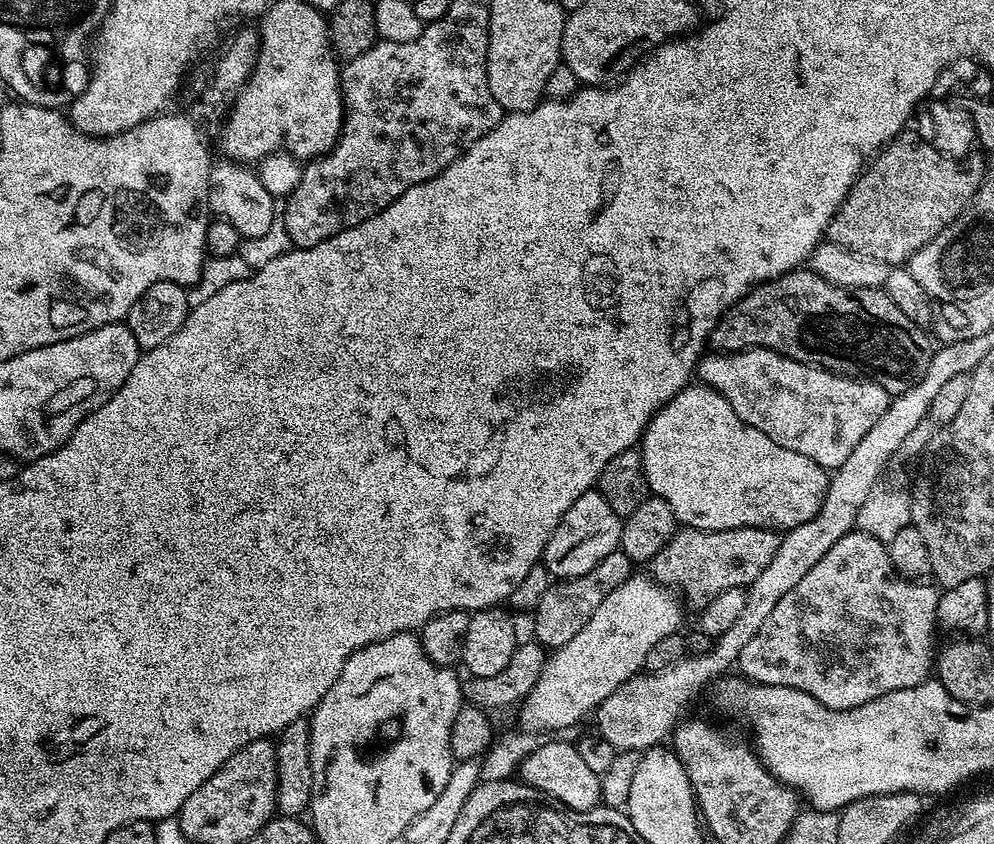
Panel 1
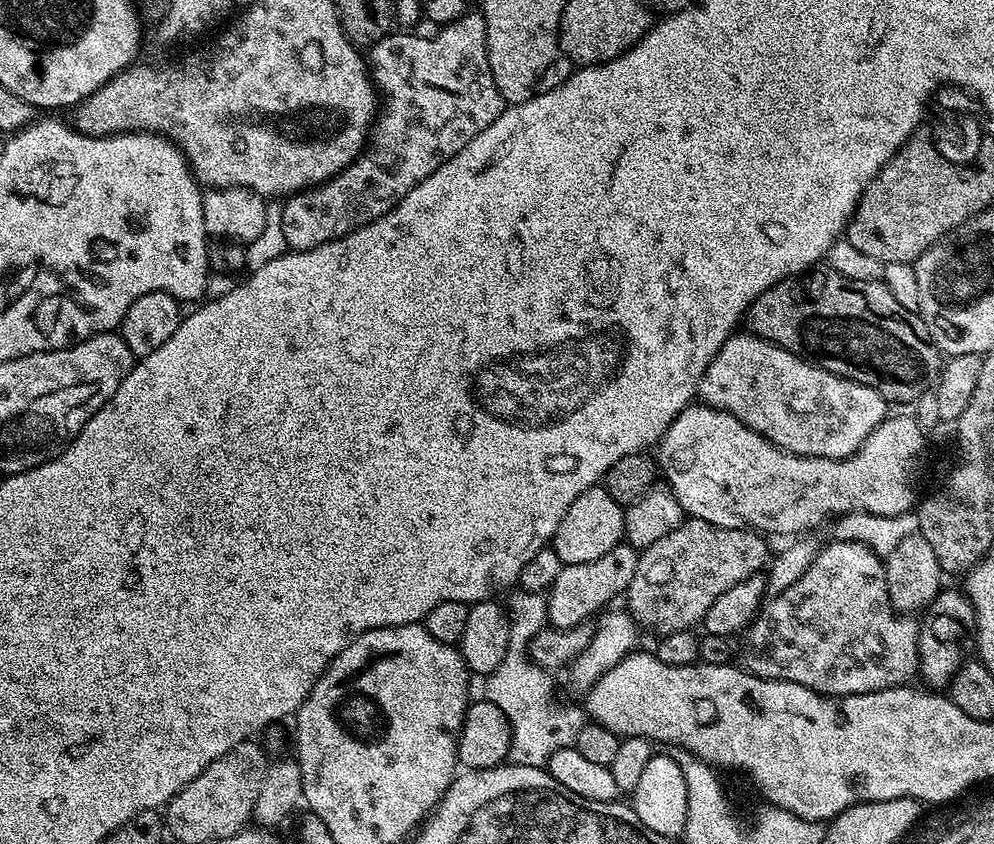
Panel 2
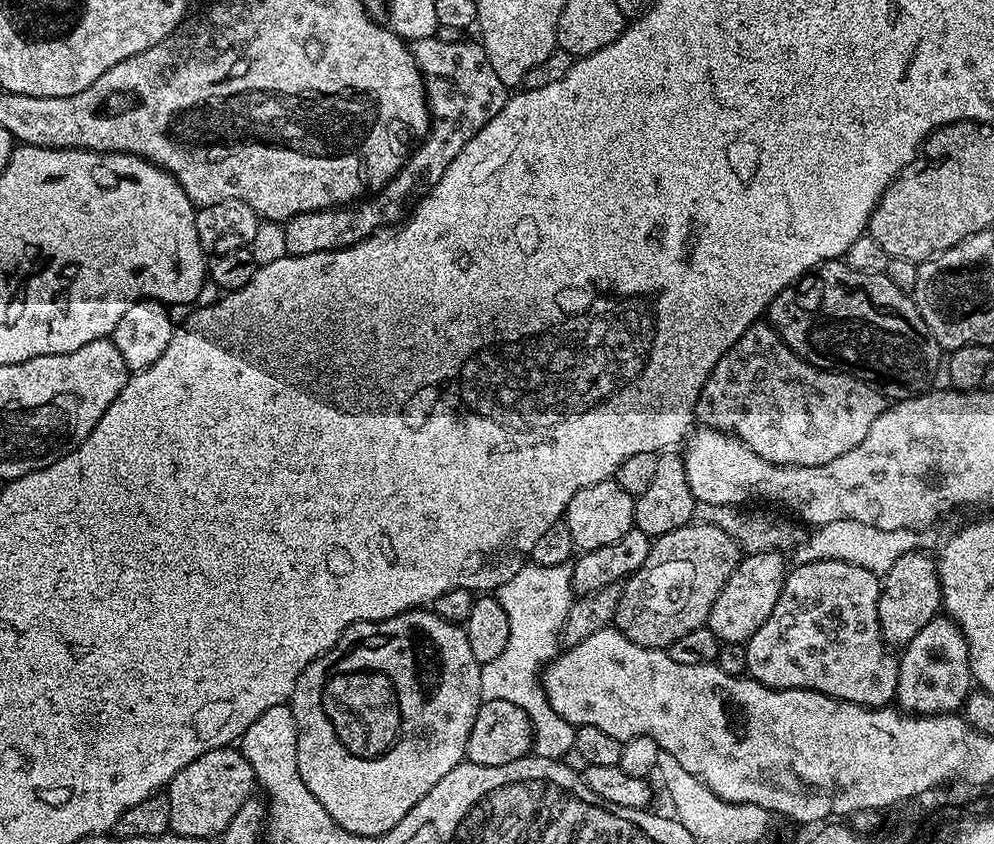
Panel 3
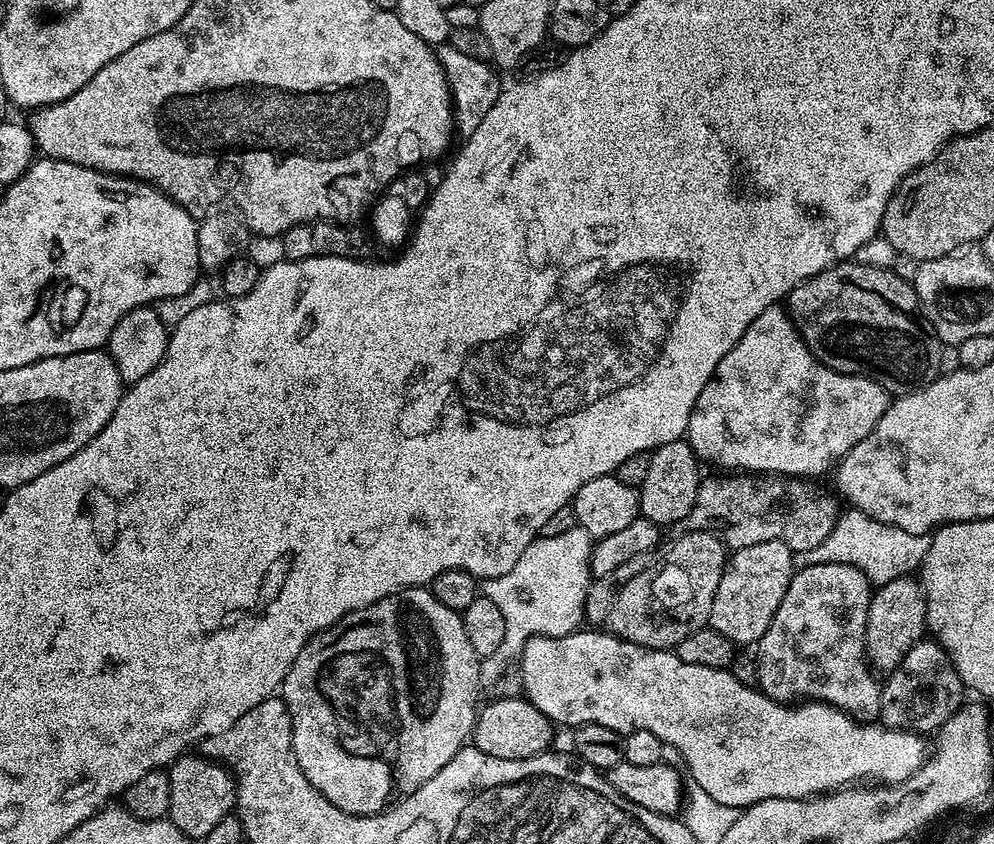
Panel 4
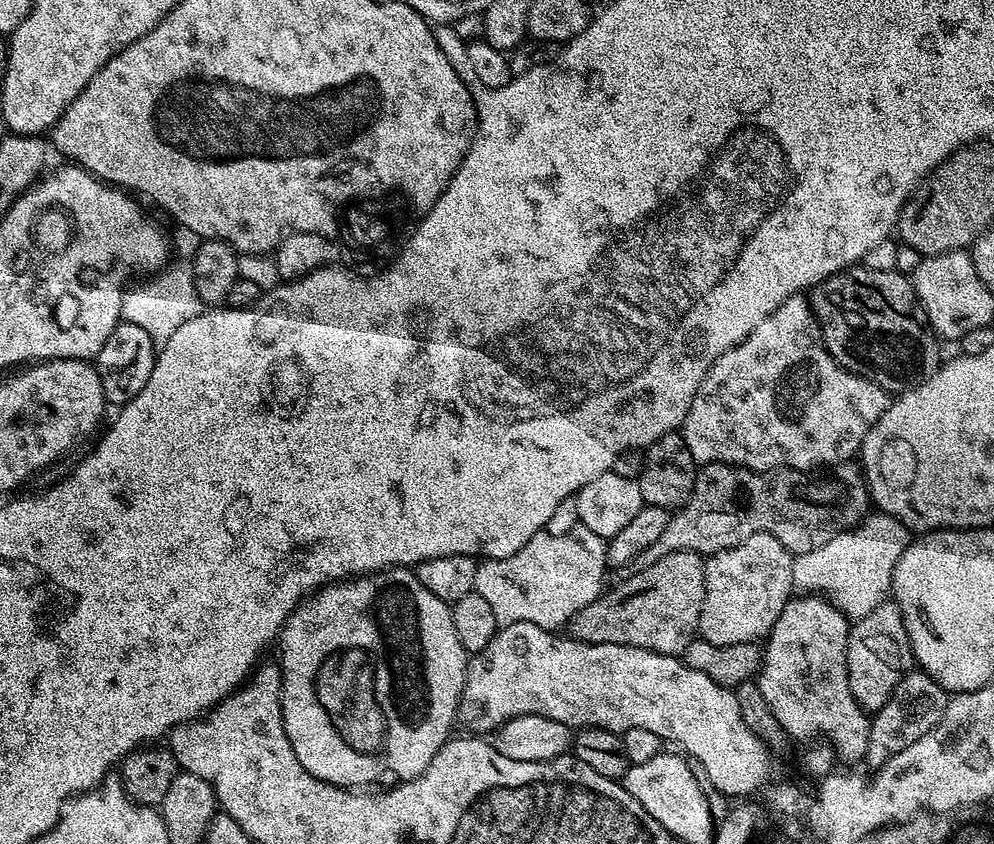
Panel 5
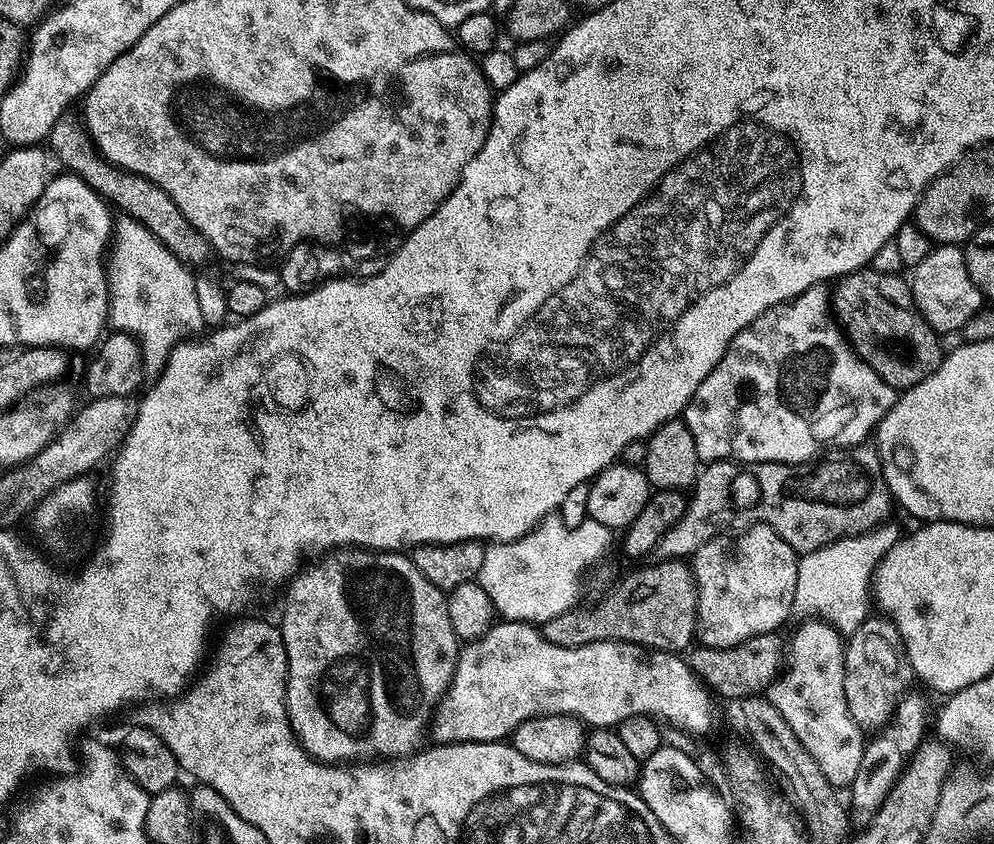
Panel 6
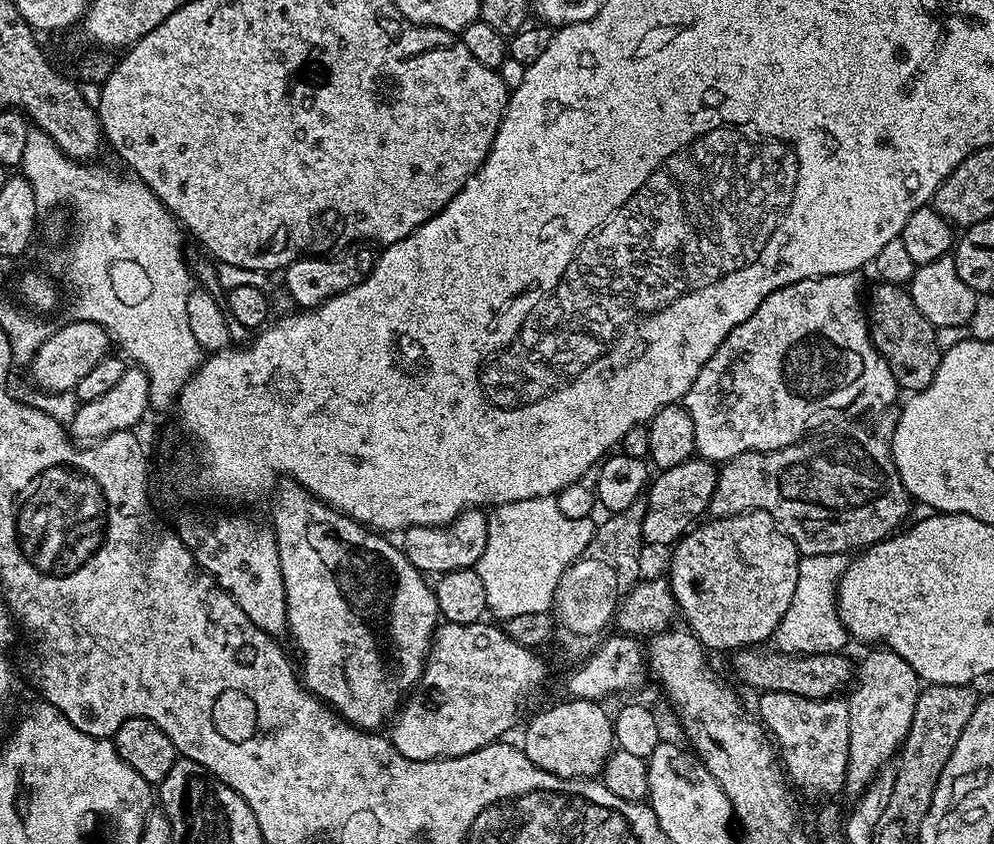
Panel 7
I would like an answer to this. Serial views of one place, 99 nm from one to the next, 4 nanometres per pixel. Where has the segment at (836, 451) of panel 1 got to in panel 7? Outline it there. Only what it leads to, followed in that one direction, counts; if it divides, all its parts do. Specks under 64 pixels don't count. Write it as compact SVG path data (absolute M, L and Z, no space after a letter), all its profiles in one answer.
M859 271L843 272L842 274L830 274L794 282L790 286L782 286L782 290L774 290L774 294L770 294L766 298L766 302L762 302L762 306L758 306L758 310L754 310L754 314L750 314L750 318L746 318L746 322L734 326L734 330L730 330L730 334L726 334L722 346L718 346L718 350L714 350L710 362L706 362L706 366L702 366L702 370L698 370L698 378L694 378L694 386L690 386L690 390L682 401L690 418L694 418L694 442L696 443L696 456L699 459L727 462L733 460L738 454L769 452L791 444L799 444L809 434L820 430L815 430L815 428L820 428L827 420L842 415L847 408L852 412L864 412L867 408L884 408L887 404L895 402L898 385L894 374L890 374L890 366L886 366L886 358L882 358L880 351L872 344L872 333L865 312L866 304L865 301L864 304L860 301L860 295L864 292L864 280L860 275Z

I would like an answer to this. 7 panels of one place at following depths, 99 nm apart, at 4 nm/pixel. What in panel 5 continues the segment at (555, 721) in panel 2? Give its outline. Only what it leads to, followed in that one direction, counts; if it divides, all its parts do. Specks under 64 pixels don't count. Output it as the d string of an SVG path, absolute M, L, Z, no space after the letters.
M577 526L566 534L550 534L546 530L534 534L518 554L501 560L484 560L478 563L476 582L483 592L486 602L494 610L497 625L503 626L514 622L534 622L538 626L560 630L567 625L569 618L578 614L582 606L590 606L605 591L604 568L609 567L608 545L594 530Z

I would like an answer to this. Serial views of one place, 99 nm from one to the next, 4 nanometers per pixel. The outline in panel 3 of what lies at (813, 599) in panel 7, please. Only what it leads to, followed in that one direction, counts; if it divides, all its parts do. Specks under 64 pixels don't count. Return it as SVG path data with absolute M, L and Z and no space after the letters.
M853 520L822 524L813 532L816 533L813 536L811 533L791 553L793 565L819 560L841 560L854 566L862 566L862 570L883 574L890 570L890 566L894 566L894 562L898 562L898 558L911 552L922 552L937 547L935 531L932 530L878 530L878 526L866 526L866 522Z

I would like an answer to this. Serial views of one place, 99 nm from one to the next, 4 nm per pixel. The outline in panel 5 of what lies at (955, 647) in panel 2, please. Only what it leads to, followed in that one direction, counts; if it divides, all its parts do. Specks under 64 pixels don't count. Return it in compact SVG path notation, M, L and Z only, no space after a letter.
M919 670L907 672L902 682L894 686L894 694L890 694L886 706L879 708L871 717L870 742L866 757L869 769L881 768L886 761L894 758L894 754L902 754L902 750L906 750L910 742L918 742L922 734L930 734L930 730L934 730L934 726L942 718L949 699L949 693L945 692L942 686L938 686L938 682L927 673Z

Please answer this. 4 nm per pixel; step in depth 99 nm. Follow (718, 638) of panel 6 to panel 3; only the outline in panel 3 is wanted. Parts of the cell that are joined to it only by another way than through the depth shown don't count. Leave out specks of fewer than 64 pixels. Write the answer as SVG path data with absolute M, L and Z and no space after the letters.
M754 552L745 555L740 565L730 574L726 586L714 598L714 606L708 615L706 627L726 644L744 644L770 618L770 610L774 610L778 602L778 594L782 594L782 586L786 575L783 555L780 552Z

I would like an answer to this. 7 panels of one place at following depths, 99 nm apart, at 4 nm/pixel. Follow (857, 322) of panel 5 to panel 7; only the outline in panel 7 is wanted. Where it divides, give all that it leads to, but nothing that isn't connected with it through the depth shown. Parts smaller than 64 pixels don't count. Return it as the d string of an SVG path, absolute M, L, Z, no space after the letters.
M883 282L877 285L872 292L872 304L870 300L870 311L867 313L872 344L880 351L882 358L886 358L886 366L890 366L890 374L894 374L897 385L903 391L905 388L905 393L923 392L926 386L930 386L930 382L934 382L934 374L940 365L942 349L937 340L937 328L929 320L922 318L922 310L914 306L914 298L908 293L907 287Z

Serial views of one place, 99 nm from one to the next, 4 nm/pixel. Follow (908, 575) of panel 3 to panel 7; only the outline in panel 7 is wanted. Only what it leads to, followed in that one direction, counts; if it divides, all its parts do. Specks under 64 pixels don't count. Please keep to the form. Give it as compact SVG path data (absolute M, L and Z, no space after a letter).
M876 646L871 650L868 650L868 653L864 656L864 661L859 661L858 667L856 669L856 674L854 677L854 683L851 685L850 691L846 696L846 703L848 706L848 725L850 726L850 750L848 751L848 773L844 779L843 791L845 793L849 792L852 795L852 798L858 798L861 794L864 793L870 786L870 782L873 780L877 774L880 773L880 769L885 767L889 763L888 760L897 755L900 752L905 738L908 736L908 731L910 730L910 722L914 718L914 706L918 702L920 693L922 691L922 681L919 674L915 672L914 669L910 666L910 662L903 660L898 654L894 654L886 646Z

